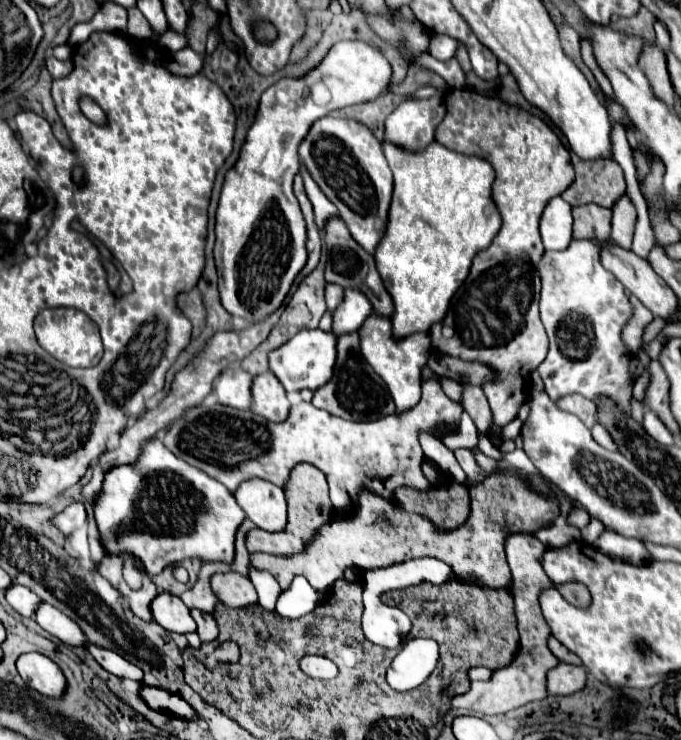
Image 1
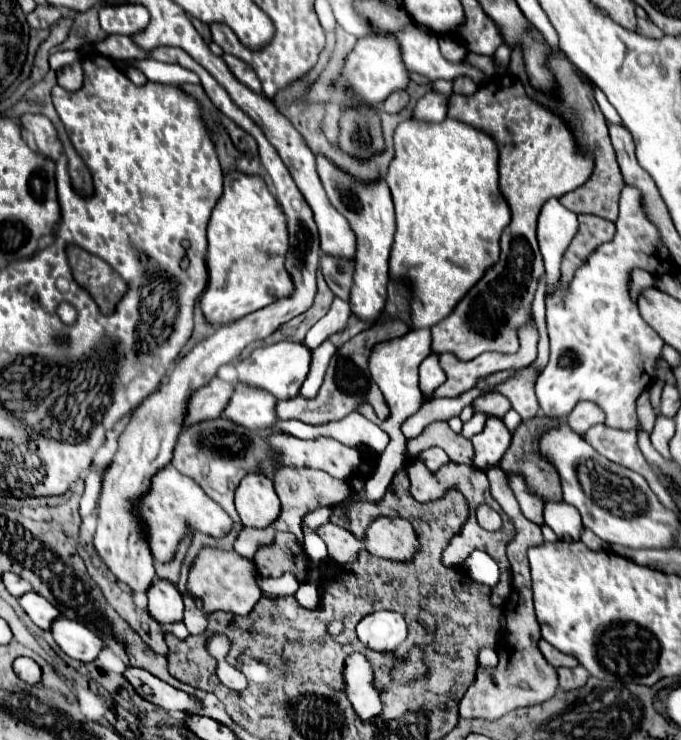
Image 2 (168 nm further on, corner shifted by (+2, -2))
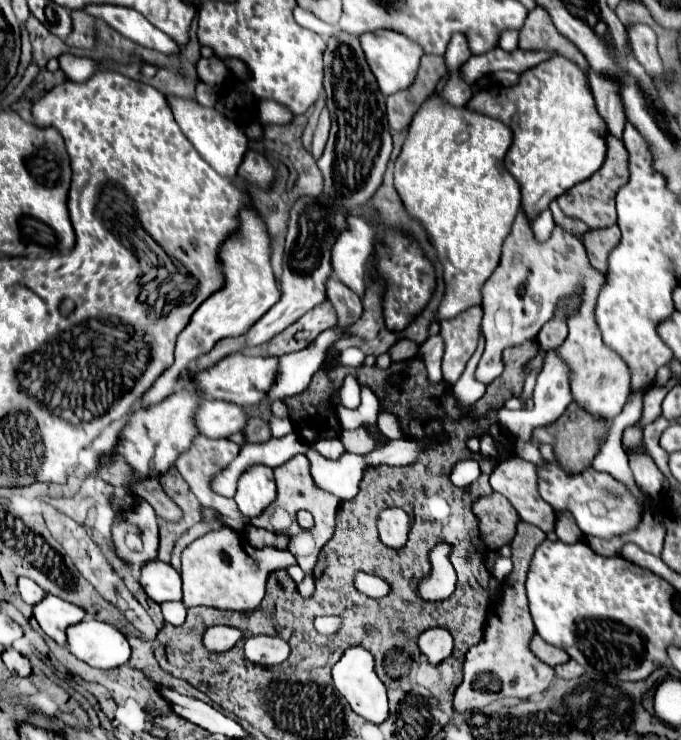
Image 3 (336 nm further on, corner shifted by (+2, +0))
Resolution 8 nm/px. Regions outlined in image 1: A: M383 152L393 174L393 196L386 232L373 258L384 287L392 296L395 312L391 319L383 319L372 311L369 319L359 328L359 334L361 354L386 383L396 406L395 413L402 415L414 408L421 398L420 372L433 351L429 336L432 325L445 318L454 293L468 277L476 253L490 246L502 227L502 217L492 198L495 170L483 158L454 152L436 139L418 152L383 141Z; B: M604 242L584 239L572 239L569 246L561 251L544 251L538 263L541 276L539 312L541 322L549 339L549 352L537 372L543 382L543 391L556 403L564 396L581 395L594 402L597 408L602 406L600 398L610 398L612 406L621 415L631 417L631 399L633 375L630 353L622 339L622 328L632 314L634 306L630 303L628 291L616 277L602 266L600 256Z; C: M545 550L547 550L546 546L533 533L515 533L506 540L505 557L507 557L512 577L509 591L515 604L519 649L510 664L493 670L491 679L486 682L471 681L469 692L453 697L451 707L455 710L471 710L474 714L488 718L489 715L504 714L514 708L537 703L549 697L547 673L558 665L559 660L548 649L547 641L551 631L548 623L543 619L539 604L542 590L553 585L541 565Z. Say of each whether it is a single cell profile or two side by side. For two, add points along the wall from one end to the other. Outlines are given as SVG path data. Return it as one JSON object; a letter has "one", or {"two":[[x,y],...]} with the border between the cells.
{"A":{"two":[[390,319],[392,334],[397,338],[410,335],[415,331],[425,331],[428,333]]},"B":"one","C":"one"}

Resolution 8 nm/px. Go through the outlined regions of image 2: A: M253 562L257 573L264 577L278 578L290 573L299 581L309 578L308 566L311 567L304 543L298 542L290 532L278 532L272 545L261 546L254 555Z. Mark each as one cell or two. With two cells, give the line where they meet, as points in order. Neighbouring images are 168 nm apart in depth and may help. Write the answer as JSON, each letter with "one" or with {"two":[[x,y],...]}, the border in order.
{"A":"one"}

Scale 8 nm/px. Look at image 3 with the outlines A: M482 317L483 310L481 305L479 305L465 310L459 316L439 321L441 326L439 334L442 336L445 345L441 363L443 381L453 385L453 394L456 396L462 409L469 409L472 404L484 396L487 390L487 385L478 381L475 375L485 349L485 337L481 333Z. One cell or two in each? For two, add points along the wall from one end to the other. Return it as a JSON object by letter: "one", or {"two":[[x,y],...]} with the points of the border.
{"A":{"two":[[480,332],[476,348],[466,363],[461,376],[453,385]]}}

